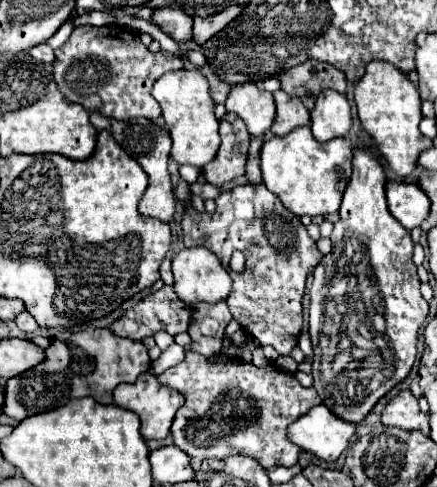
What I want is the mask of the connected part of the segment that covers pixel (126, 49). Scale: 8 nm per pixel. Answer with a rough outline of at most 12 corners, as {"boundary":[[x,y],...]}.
{"boundary":[[80,26],[56,50],[66,100],[156,120],[152,84],[184,58],[124,26]]}

